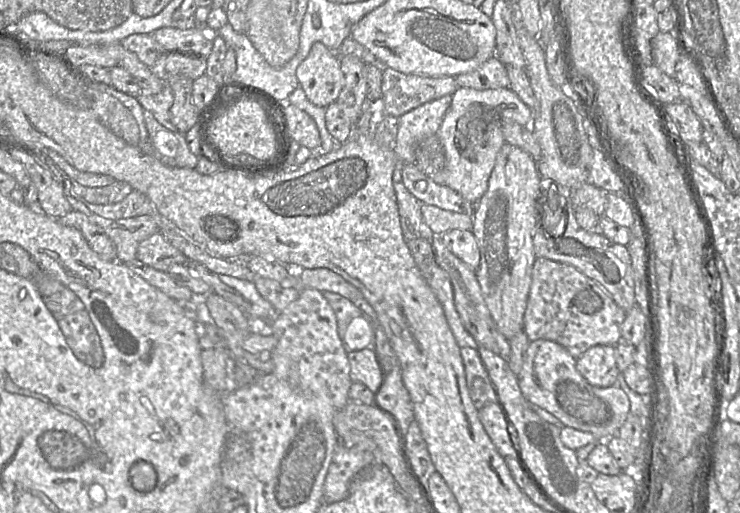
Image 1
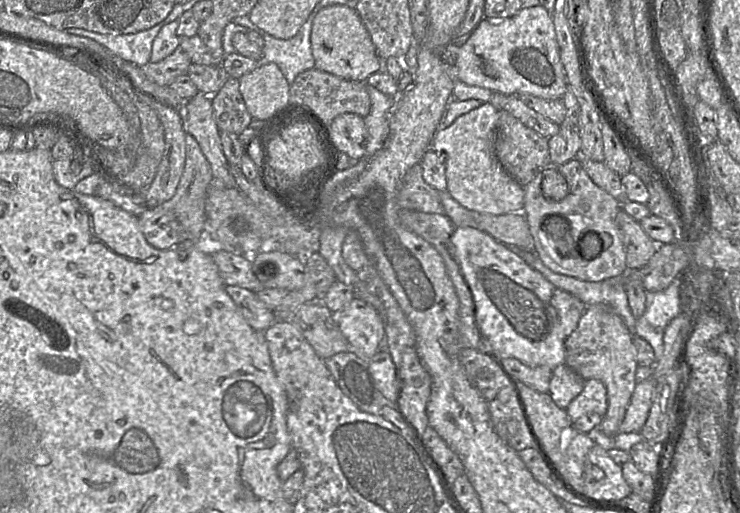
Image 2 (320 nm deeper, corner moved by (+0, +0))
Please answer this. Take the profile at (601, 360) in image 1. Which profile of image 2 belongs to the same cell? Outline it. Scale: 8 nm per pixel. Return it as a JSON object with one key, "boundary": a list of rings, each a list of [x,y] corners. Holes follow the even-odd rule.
{"boundary":[[[588,379],[584,388],[566,408],[569,419],[578,431],[588,434],[599,427],[608,407],[607,390],[597,379]]]}

